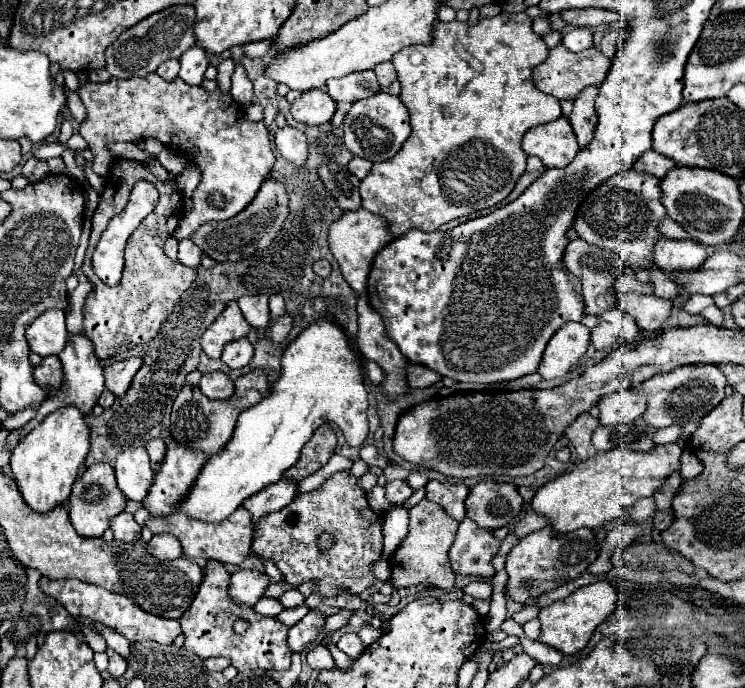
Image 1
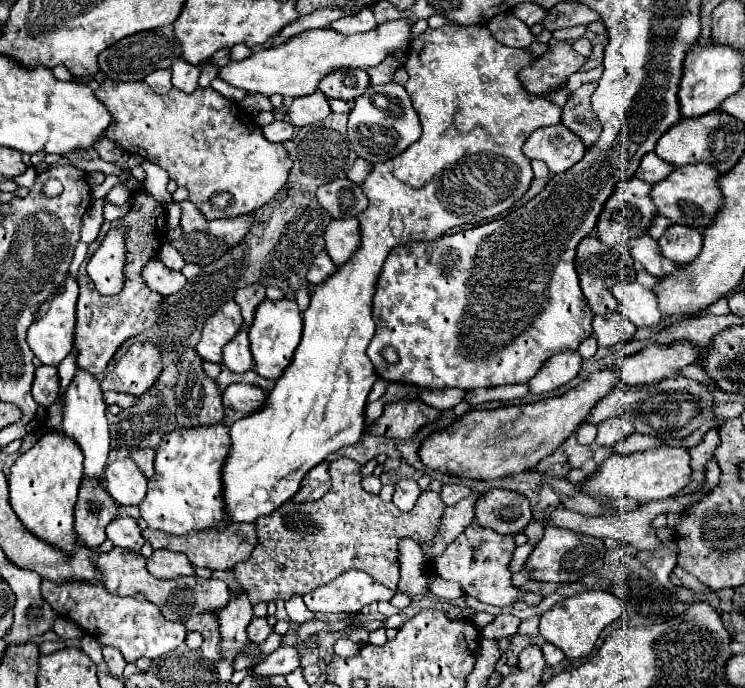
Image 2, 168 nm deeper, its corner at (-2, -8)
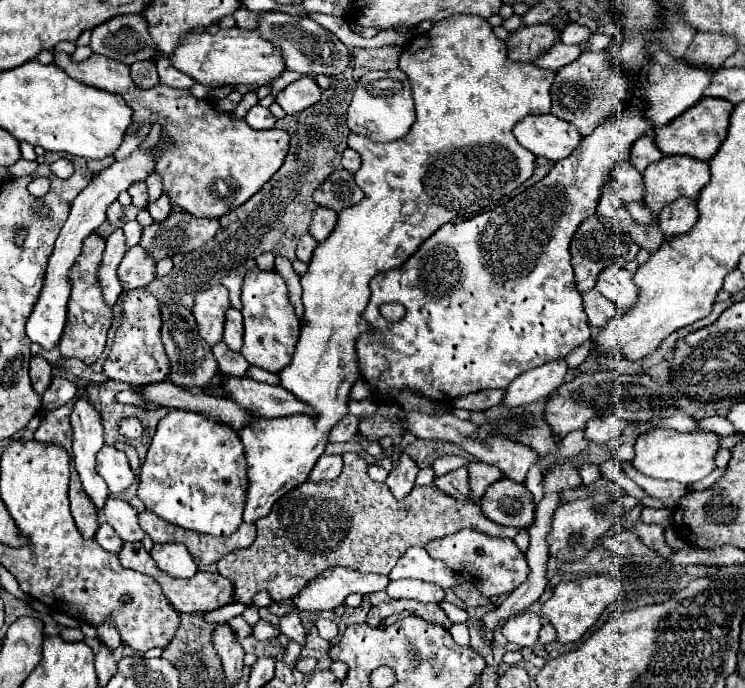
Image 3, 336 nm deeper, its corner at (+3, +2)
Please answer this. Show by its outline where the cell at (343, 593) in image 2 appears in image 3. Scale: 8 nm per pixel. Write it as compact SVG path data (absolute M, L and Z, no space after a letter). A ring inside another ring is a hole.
M336 566L330 570L324 570L298 598L294 598L294 604L298 610L332 610L340 606L348 594L358 592L362 596L386 590L390 584L388 576L378 576L378 574L362 574L358 570Z

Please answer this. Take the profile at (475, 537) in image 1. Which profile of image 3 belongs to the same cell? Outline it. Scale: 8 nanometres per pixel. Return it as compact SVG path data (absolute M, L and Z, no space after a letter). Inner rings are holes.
M464 528L452 536L432 540L426 546L426 550L432 558L446 562L454 572L462 574L464 580L468 580L476 590L480 590L487 597L502 596L516 590L528 578L528 572L530 572L526 558L522 556L514 540L490 538L470 528Z

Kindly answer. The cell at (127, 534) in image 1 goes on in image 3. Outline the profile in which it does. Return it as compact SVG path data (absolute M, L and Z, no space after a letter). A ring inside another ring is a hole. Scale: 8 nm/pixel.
M108 500L104 506L104 520L118 532L124 542L140 542L144 530L138 524L138 512L124 500Z

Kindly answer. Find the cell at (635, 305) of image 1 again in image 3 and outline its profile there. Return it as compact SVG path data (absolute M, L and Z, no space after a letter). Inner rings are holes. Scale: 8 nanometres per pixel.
M616 264L604 268L598 274L596 290L608 300L612 300L618 306L618 310L628 310L638 298L638 288L632 282L632 274L624 266Z

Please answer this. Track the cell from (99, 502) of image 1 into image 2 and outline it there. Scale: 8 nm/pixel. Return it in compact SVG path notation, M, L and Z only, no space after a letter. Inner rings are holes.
M83 478L75 504L75 532L87 548L99 548L105 542L105 528L119 516L119 504L107 494L97 478Z

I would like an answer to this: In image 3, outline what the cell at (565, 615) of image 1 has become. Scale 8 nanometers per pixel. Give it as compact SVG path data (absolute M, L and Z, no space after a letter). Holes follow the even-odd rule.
M600 574L600 576L586 576L574 582L560 582L554 588L554 594L550 600L542 604L542 616L556 628L558 642L568 644L580 640L588 628L594 626L594 622L600 618L604 608L624 596L622 584L610 576L610 574Z

